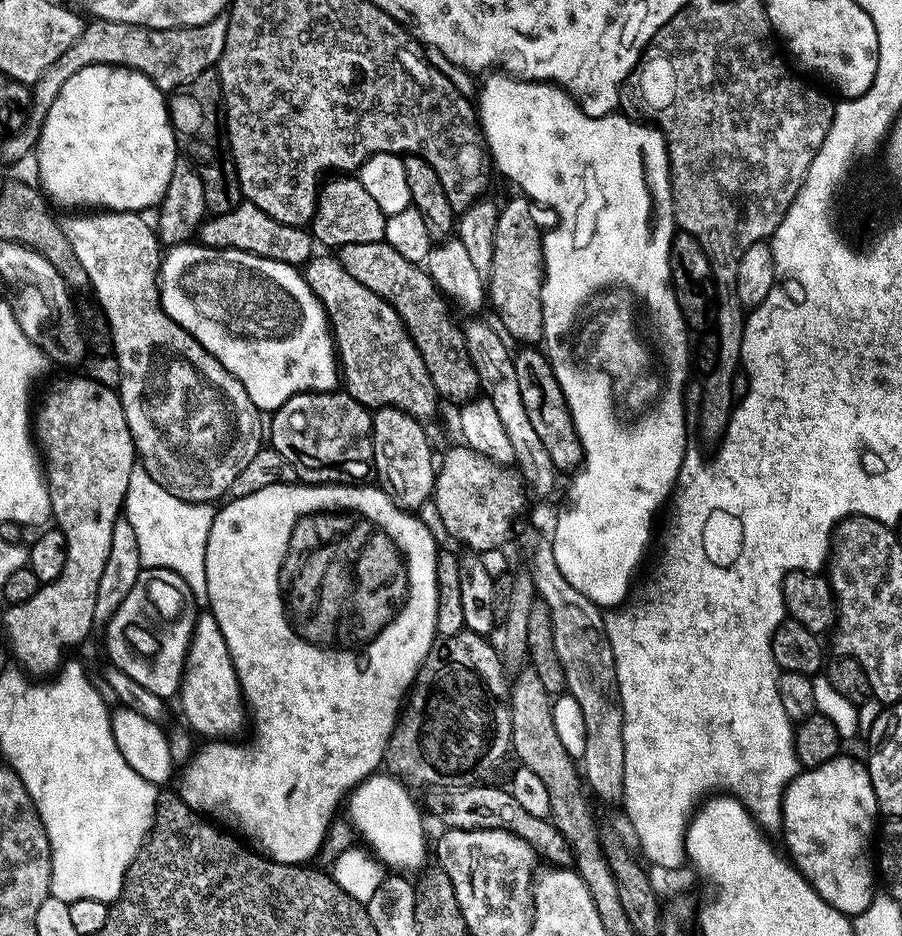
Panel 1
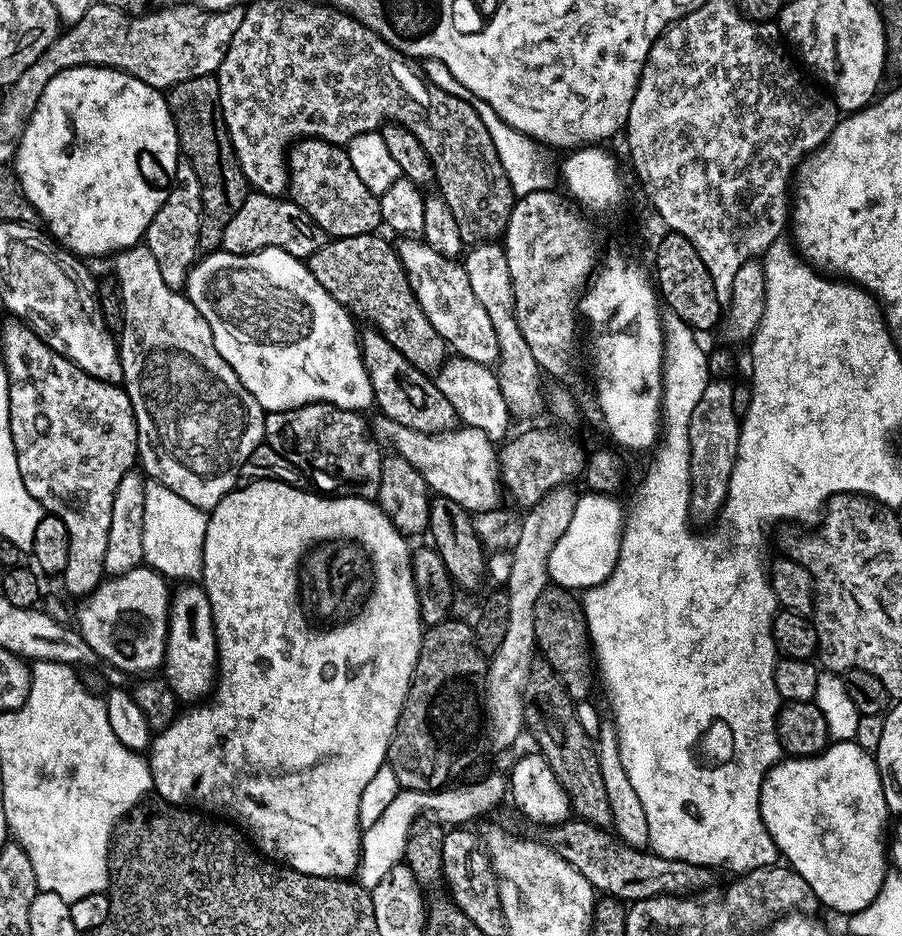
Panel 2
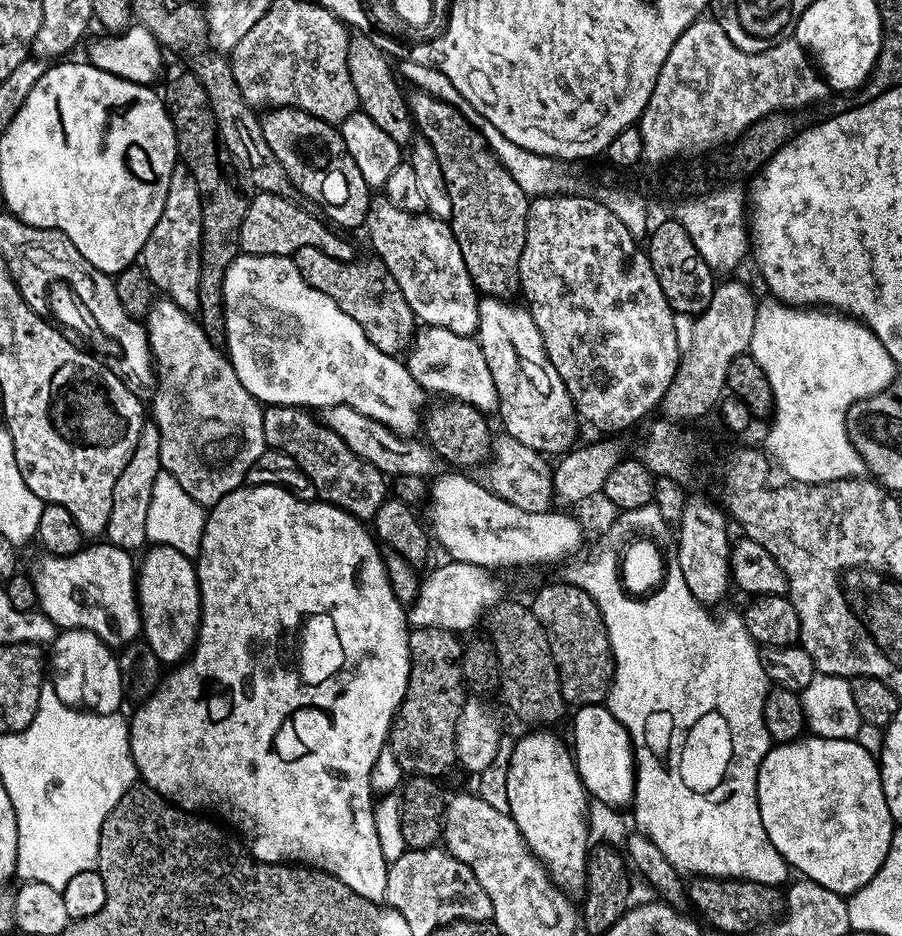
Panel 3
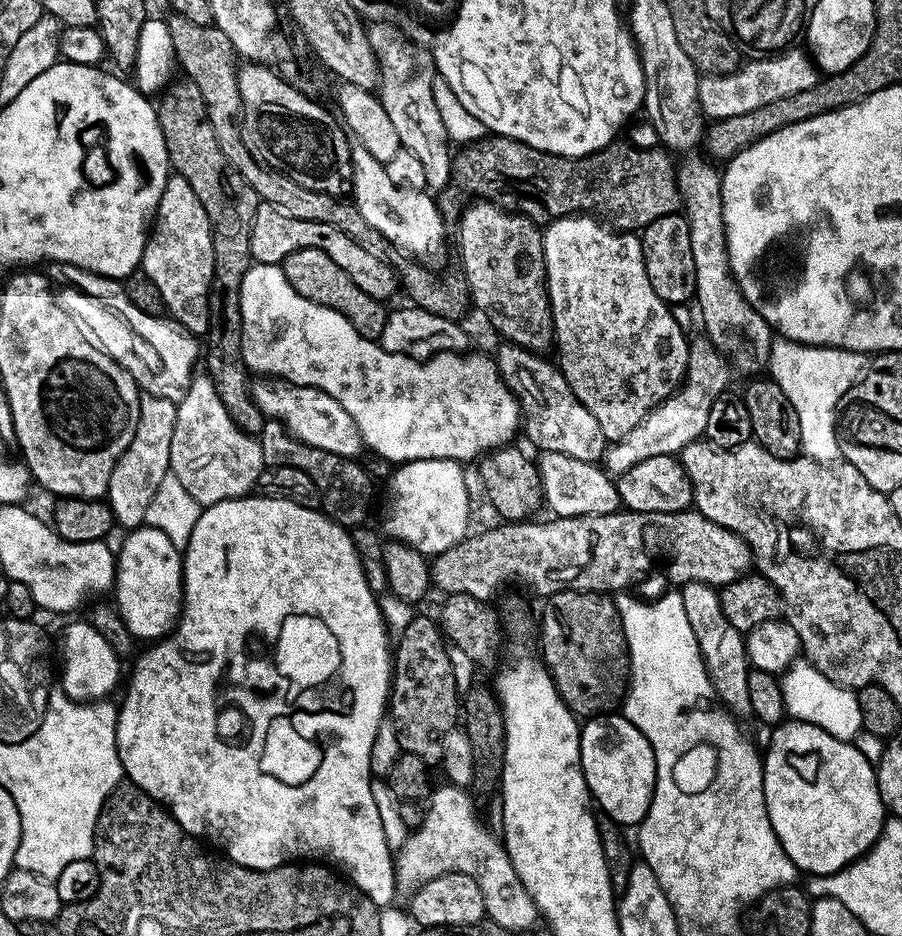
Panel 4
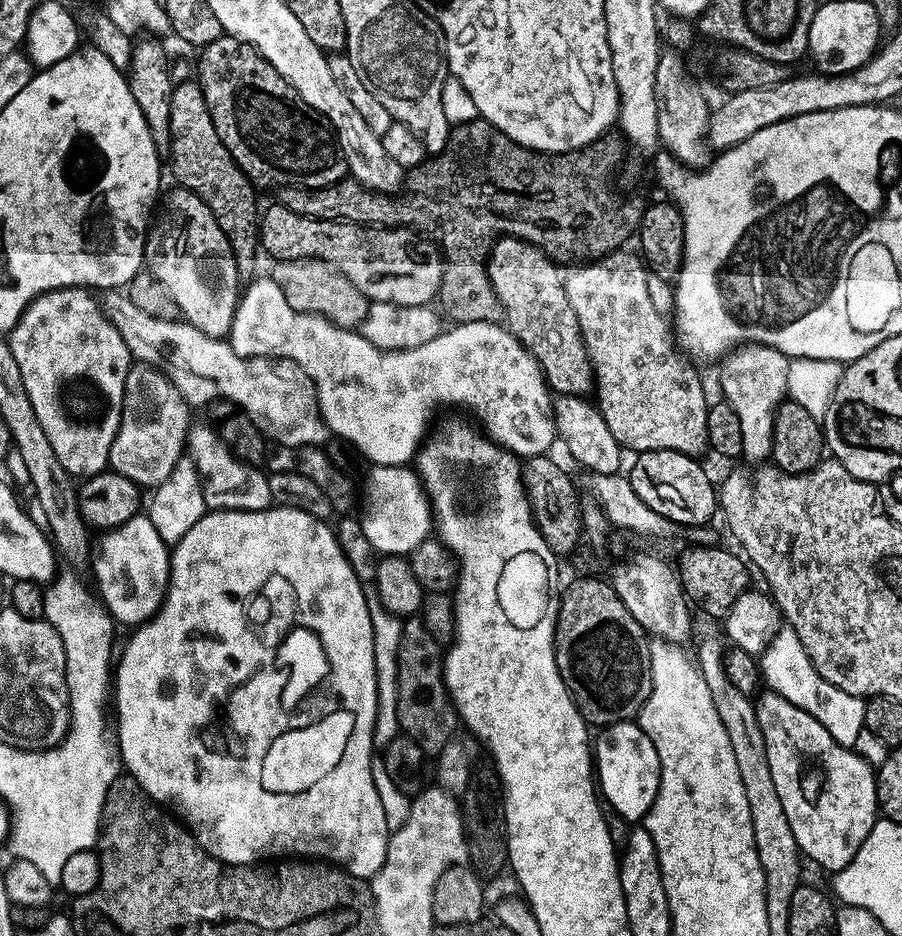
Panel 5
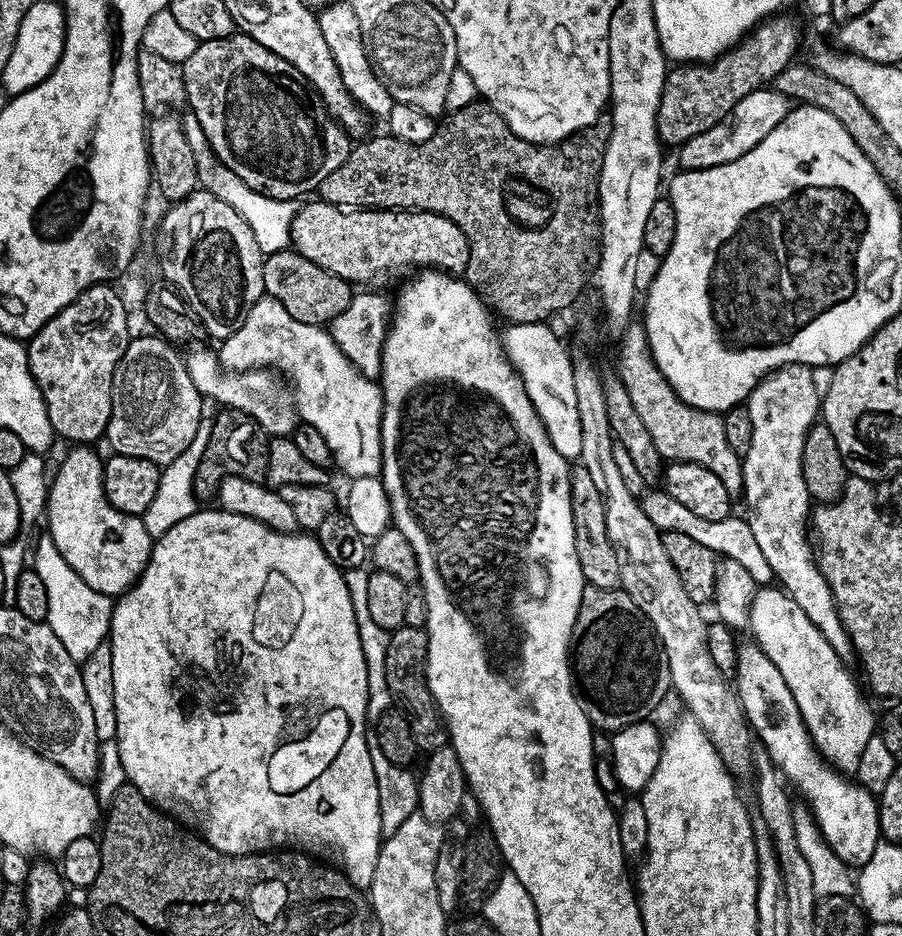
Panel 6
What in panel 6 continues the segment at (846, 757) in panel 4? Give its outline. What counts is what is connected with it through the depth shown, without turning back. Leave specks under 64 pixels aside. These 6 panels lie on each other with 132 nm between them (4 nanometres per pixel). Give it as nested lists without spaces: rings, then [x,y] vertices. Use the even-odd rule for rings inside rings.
[[[755,642],[740,644],[734,691],[740,699],[744,717],[748,719],[749,729],[755,739],[760,740],[759,743],[768,751],[768,757],[779,768],[785,781],[800,791],[801,798],[805,800],[801,801],[811,812],[830,850],[834,850],[834,854],[849,869],[863,868],[882,843],[877,797],[855,779],[837,772],[821,756],[804,725],[802,714],[794,702],[794,694],[790,694],[790,686],[786,686],[786,678],[782,678],[778,666],[766,658],[760,645]]]

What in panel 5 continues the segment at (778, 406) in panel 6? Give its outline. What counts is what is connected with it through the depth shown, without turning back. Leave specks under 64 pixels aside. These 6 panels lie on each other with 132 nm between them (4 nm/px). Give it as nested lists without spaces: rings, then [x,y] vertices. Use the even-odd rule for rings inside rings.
[[[742,344],[719,361],[723,399],[742,422],[742,456],[767,461],[772,454],[772,435],[777,407],[788,396],[789,357],[765,344]]]

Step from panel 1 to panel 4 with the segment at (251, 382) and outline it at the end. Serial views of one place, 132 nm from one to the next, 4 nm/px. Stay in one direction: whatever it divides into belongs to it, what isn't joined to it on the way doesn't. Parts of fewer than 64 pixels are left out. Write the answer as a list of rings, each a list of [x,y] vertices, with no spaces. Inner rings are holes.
[[[253,263],[252,267],[248,269],[246,278],[242,278],[242,358],[249,373],[263,374],[268,378],[279,378],[295,384],[314,386],[318,390],[330,394],[330,398],[338,398],[338,402],[342,402],[342,410],[346,410],[346,414],[350,414],[350,418],[354,418],[365,445],[369,449],[373,448],[382,459],[393,460],[393,465],[396,466],[407,464],[409,460],[465,462],[464,460],[473,459],[472,461],[475,461],[491,452],[492,449],[511,445],[515,441],[512,439],[515,438],[516,432],[518,436],[518,429],[522,424],[520,402],[516,399],[511,388],[508,388],[506,382],[500,377],[495,359],[491,355],[483,356],[480,352],[471,352],[469,351],[467,354],[464,352],[440,352],[436,356],[431,356],[429,360],[415,360],[409,356],[387,352],[385,348],[380,347],[377,341],[360,336],[358,330],[354,330],[354,326],[350,326],[350,322],[346,318],[342,318],[342,314],[338,314],[321,304],[310,302],[310,298],[302,298],[302,294],[298,294],[298,290],[294,290],[294,286],[290,286],[281,265]]]

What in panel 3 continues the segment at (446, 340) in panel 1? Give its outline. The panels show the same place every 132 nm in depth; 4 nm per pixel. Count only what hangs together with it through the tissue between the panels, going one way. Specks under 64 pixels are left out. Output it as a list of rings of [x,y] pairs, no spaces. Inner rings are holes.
[[[302,246],[302,250],[295,252],[294,259],[302,278],[306,278],[306,282],[314,286],[314,290],[322,290],[326,298],[334,298],[340,309],[350,314],[350,318],[354,318],[358,326],[362,326],[362,334],[366,334],[366,338],[370,338],[370,342],[374,342],[378,350],[396,356],[411,345],[418,321],[412,315],[402,290],[398,290],[394,274],[386,270],[380,259],[339,260],[330,258],[330,254],[322,254],[322,250],[314,246]]]

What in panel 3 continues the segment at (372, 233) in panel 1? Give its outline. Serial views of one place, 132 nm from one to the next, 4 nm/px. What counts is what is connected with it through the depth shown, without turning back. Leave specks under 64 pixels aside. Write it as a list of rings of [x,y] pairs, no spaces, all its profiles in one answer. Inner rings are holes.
[[[273,107],[262,116],[259,135],[263,136],[266,146],[270,146],[274,158],[282,162],[282,170],[286,170],[293,189],[306,199],[321,204],[323,215],[337,229],[356,228],[359,224],[361,227],[367,221],[374,196],[354,158],[350,158],[350,150],[346,150],[346,142],[337,125],[327,124],[300,108]]]

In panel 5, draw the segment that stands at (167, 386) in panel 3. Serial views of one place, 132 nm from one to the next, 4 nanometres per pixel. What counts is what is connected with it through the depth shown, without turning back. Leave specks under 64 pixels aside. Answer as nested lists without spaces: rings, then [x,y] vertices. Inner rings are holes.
[[[193,423],[188,429],[186,448],[202,477],[204,503],[209,509],[222,512],[261,512],[264,508],[273,507],[268,476],[257,465],[239,460],[232,449],[221,440],[220,433],[211,423]]]

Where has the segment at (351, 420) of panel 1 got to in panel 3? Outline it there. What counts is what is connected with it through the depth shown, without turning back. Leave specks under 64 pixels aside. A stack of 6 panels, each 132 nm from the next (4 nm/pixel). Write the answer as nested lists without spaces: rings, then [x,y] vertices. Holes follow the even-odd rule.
[[[290,404],[265,407],[262,418],[265,445],[282,454],[290,454],[290,458],[298,462],[309,482],[316,487],[316,495],[323,503],[341,508],[355,520],[375,521],[378,510],[390,496],[385,473],[358,458],[358,454],[354,454],[354,450],[350,450],[350,446],[346,446],[346,442],[338,438],[334,430],[324,425],[323,419],[316,417],[315,420],[312,416],[315,415],[309,409]]]

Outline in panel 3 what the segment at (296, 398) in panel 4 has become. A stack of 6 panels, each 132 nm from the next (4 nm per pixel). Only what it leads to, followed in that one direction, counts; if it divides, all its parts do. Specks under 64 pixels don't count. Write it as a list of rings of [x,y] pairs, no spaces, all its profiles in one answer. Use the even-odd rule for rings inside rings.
[[[339,404],[323,409],[322,419],[324,425],[338,434],[366,462],[374,465],[379,472],[392,476],[428,476],[431,477],[437,471],[438,457],[427,443],[416,438],[399,436],[394,430],[390,430],[387,424],[378,422],[358,410],[354,410],[349,404]]]

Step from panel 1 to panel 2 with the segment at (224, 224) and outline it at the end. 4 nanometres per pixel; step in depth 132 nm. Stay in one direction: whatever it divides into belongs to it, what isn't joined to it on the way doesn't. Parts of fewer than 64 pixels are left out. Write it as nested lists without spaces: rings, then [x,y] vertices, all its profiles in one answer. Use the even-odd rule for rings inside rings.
[[[249,191],[246,202],[238,206],[238,214],[230,218],[224,227],[223,251],[239,256],[248,256],[251,252],[261,252],[263,248],[281,248],[291,256],[307,258],[327,244],[330,237],[291,199],[279,196],[267,196],[261,192]]]

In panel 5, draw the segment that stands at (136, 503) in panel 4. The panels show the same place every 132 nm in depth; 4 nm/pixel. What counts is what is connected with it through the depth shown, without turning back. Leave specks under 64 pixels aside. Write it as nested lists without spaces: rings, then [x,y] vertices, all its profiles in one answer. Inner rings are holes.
[[[133,363],[126,374],[124,409],[120,415],[118,434],[110,446],[108,468],[130,478],[144,490],[155,490],[170,470],[185,455],[188,443],[190,405],[174,386],[172,379],[154,365]]]

